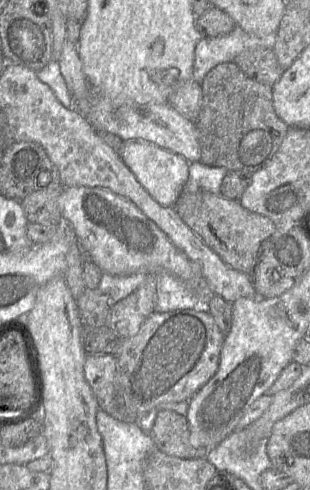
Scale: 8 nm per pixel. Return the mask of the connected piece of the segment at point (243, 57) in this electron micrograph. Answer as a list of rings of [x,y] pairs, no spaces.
[[[254,47],[241,52],[234,61],[240,69],[257,82],[273,86],[282,75],[274,48]]]

